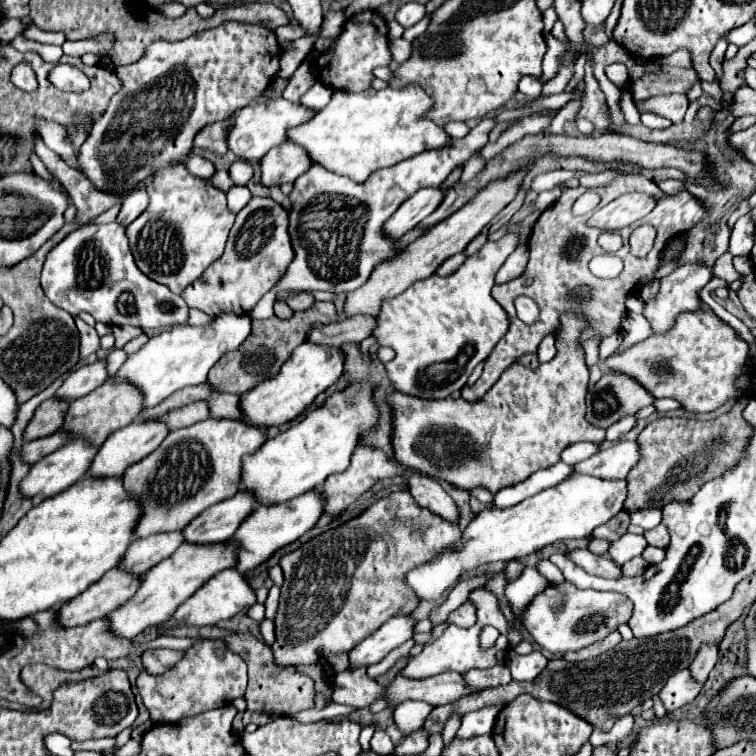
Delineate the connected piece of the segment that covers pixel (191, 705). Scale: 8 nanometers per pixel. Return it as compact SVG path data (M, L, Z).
M203 640L189 648L181 662L177 662L169 672L153 676L139 674L137 690L151 714L153 724L173 724L181 718L195 716L203 710L213 710L231 700L241 698L247 688L247 664L223 646L223 640Z

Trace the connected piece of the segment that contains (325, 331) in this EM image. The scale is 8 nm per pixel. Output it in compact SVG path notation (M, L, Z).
M357 314L353 318L347 318L345 322L335 322L327 326L313 326L307 340L315 344L333 344L341 346L343 342L361 342L373 334L377 328L377 316L369 314Z

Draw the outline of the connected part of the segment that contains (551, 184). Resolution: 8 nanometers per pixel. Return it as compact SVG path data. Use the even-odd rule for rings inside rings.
M555 170L555 172L547 172L547 174L541 174L533 180L531 184L531 190L535 192L543 192L543 190L553 190L557 184L569 180L569 178L575 178L575 172L571 170Z

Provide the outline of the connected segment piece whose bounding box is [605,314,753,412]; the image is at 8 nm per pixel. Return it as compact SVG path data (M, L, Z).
M679 314L673 330L663 336L649 336L647 340L631 346L623 354L613 354L605 360L609 370L621 370L631 374L639 384L643 384L655 398L677 398L685 410L693 412L713 412L727 400L735 400L735 378L741 372L753 370L747 364L747 342L735 336L733 328L719 320L715 314Z

